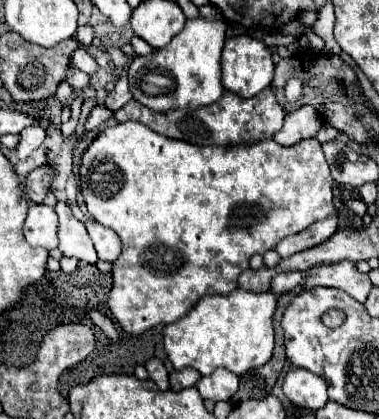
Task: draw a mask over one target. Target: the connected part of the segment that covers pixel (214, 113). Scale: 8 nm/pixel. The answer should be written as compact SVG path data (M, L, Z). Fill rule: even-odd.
M274 88L262 90L262 94L256 94L254 98L240 98L234 92L224 90L222 98L214 102L214 106L202 106L202 110L170 110L170 114L154 114L154 110L146 110L140 102L126 102L122 108L114 110L112 116L118 122L128 122L128 120L138 120L146 126L150 126L154 132L176 138L176 140L186 140L196 146L210 146L210 144L240 144L240 142L258 142L272 138L280 128L284 120L284 108L278 104Z

